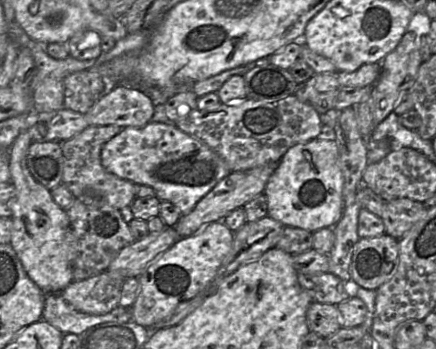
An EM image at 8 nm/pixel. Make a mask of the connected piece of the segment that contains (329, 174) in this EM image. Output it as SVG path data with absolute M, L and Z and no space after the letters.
M312 139L289 148L269 178L264 195L268 216L284 226L297 227L310 232L334 227L344 212L344 177L335 140Z

